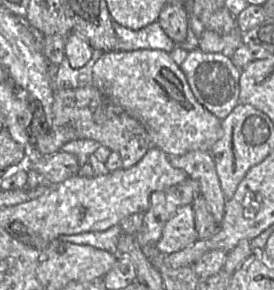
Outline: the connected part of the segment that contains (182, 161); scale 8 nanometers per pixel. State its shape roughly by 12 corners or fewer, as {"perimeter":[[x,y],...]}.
{"perimeter":[[211,153],[169,155],[172,166],[199,183],[220,226],[226,198]]}

